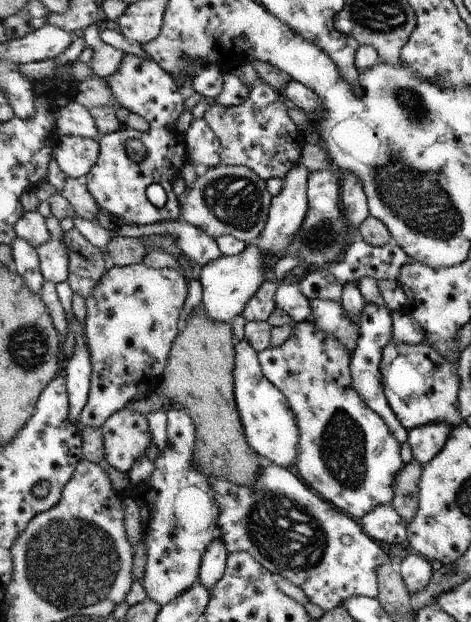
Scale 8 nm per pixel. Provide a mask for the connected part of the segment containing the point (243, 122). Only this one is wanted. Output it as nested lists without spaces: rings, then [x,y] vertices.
[[[259,78],[241,104],[228,107],[212,103],[202,118],[208,122],[220,140],[220,157],[223,164],[243,165],[255,171],[264,181],[282,179],[291,167],[297,166],[305,139],[287,114],[289,105],[281,92],[271,90],[267,84],[259,82]]]

